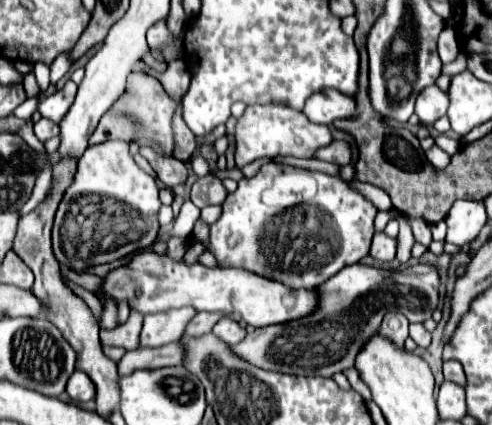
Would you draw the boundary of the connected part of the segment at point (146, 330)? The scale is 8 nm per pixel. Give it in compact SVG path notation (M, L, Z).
M180 307L172 311L160 311L144 317L140 335L140 347L162 347L174 343L184 335L184 327L198 311L194 307Z

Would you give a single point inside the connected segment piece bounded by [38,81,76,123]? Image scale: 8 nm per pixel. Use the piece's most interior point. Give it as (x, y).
(55, 106)

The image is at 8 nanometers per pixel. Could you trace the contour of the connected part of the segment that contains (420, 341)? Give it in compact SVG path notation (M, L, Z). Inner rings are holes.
M412 323L410 325L410 337L416 341L418 347L428 347L432 341L432 333L424 329L422 323Z

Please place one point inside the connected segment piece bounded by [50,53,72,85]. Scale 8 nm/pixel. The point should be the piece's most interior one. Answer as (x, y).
(60, 67)

